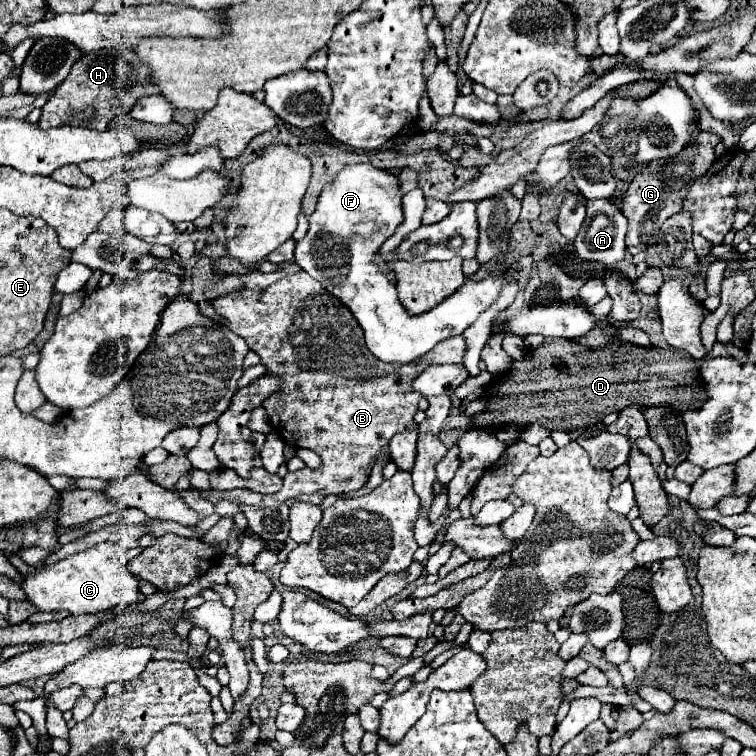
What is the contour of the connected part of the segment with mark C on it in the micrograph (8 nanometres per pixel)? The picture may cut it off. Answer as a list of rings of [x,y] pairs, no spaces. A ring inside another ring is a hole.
[[[98,543],[76,555],[68,555],[52,565],[40,565],[32,575],[26,575],[22,589],[40,611],[70,611],[70,615],[100,613],[116,607],[138,603],[138,579],[128,571],[126,551],[120,553],[116,543]]]

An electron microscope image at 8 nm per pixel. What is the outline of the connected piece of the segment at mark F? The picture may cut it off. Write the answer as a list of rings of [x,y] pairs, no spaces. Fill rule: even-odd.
[[[348,165],[324,185],[316,211],[310,215],[310,229],[294,247],[294,261],[352,311],[364,331],[366,347],[380,361],[388,363],[414,361],[428,353],[436,343],[462,335],[464,329],[468,329],[478,315],[498,299],[504,281],[518,279],[508,271],[484,281],[466,279],[466,283],[452,293],[452,297],[436,305],[436,309],[424,315],[410,315],[398,303],[396,287],[388,287],[392,283],[374,263],[380,247],[396,233],[402,221],[404,213],[398,177],[374,165]]]

